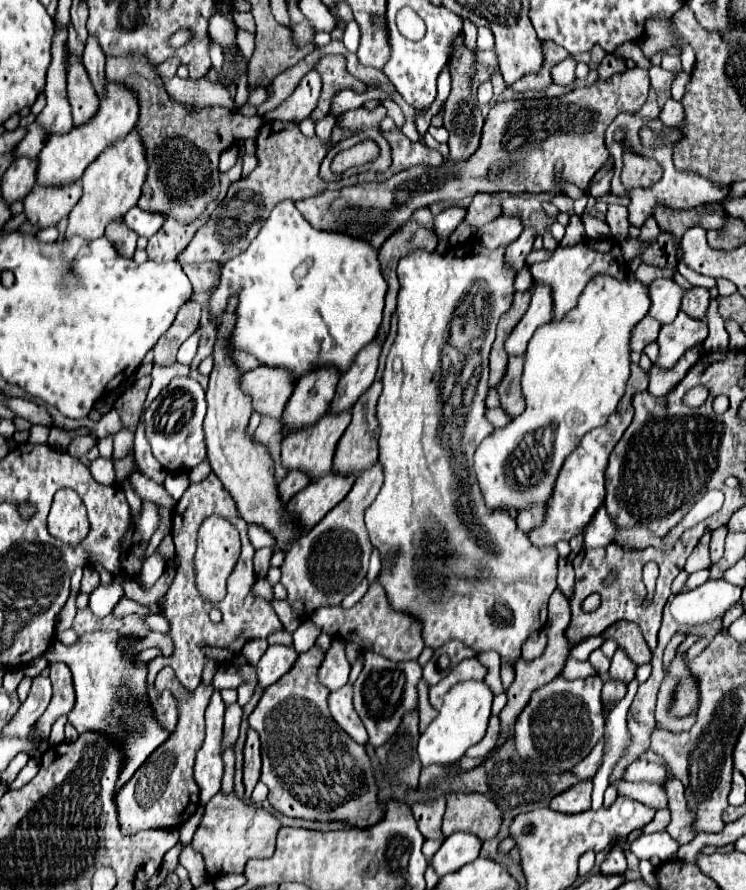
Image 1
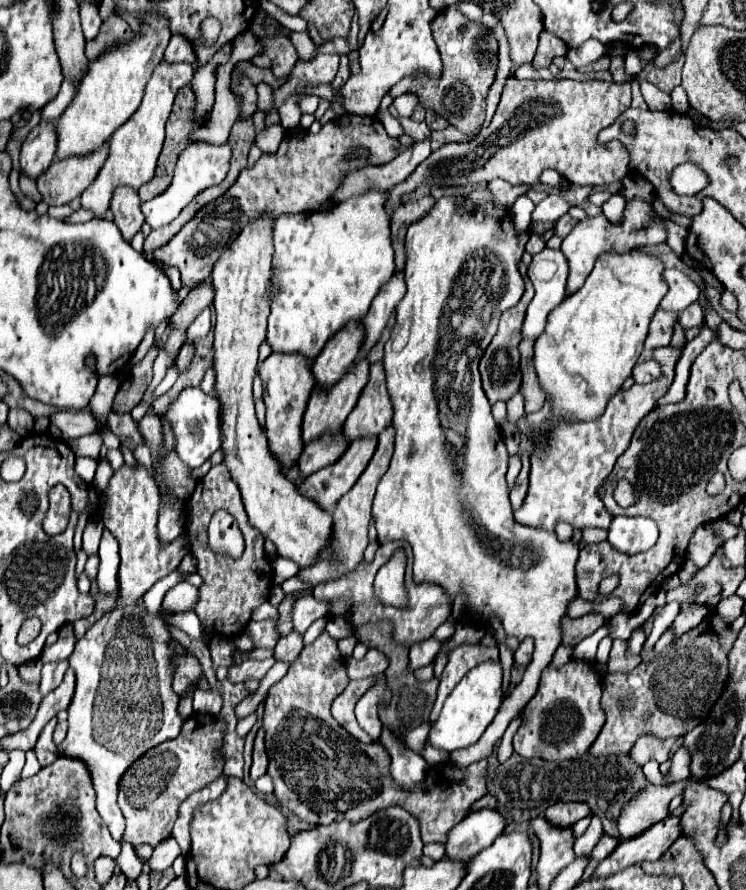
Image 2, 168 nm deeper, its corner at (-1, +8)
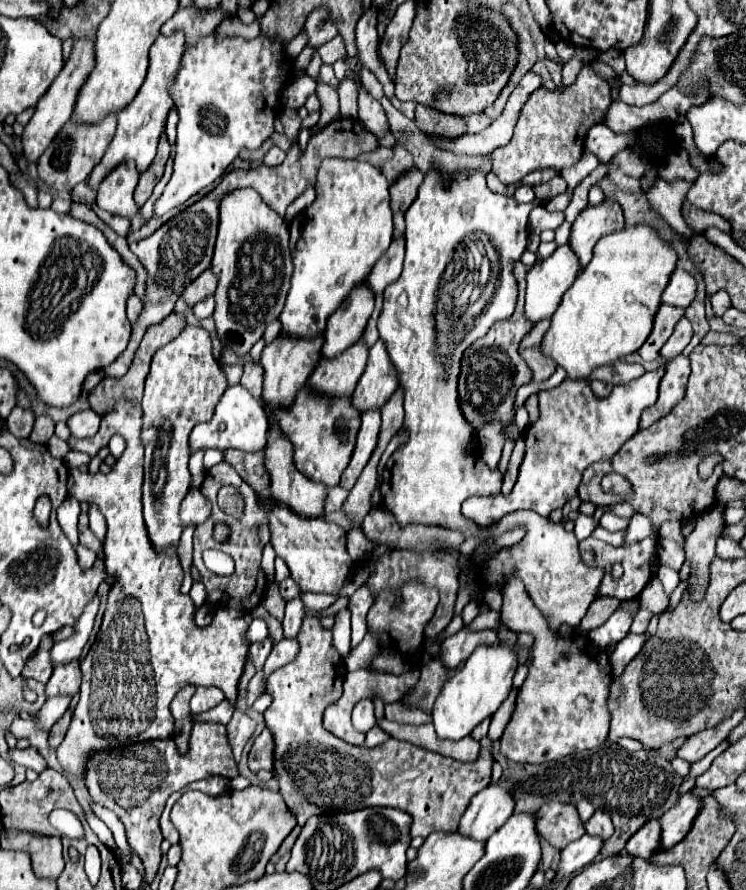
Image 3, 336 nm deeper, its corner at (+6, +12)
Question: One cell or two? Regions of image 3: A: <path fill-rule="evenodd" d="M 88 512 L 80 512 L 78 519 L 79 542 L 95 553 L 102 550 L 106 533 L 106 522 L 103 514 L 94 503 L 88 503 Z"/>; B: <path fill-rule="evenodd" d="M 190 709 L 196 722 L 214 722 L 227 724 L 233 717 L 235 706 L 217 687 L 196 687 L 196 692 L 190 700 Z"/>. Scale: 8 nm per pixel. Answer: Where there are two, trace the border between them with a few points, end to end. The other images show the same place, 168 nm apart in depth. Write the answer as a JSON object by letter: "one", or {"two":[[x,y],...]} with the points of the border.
{"A":{"two":[[88,512],[87,519],[90,530],[101,543]]},"B":{"two":[[225,699],[206,711],[193,714]]}}

